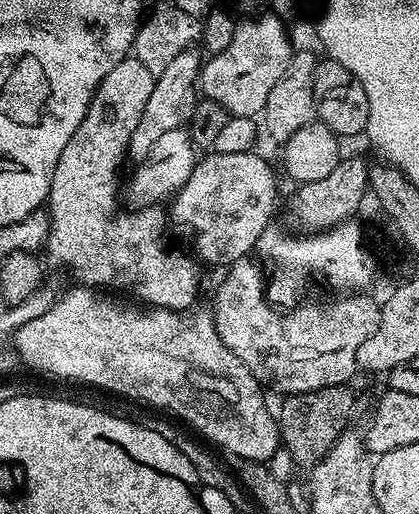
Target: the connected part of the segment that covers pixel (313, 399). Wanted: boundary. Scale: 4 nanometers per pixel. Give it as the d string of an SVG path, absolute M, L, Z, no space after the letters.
M340 384L323 390L304 392L298 396L285 396L279 411L281 443L284 451L291 454L294 465L311 470L331 450L331 446L350 427L353 407L357 400L353 397L352 387Z

